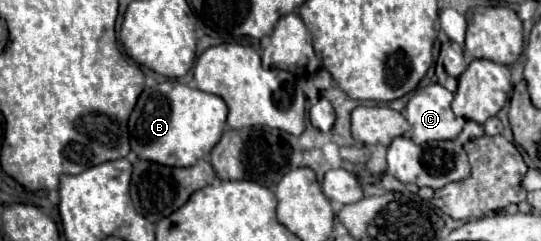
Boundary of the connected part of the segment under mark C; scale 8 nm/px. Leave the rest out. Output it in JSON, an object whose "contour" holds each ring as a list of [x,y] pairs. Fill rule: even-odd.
{"contour":[[[430,84],[412,93],[404,112],[396,110],[410,122],[410,130],[402,136],[408,136],[416,144],[424,144],[430,140],[454,140],[460,134],[466,120],[452,112],[452,92],[440,84]]]}

